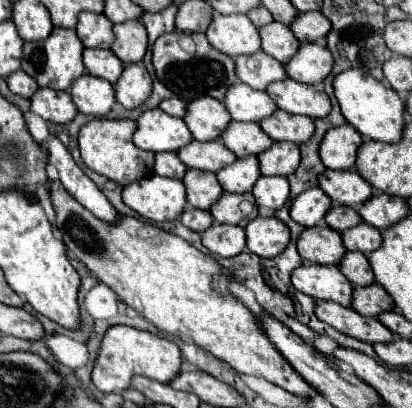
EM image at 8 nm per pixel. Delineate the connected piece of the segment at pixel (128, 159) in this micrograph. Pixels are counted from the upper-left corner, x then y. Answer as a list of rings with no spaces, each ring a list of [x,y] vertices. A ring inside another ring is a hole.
[[[93,119],[79,131],[79,151],[83,163],[93,169],[95,173],[119,183],[129,185],[133,181],[139,181],[147,175],[153,175],[155,155],[151,151],[143,151],[135,147],[131,135],[135,133],[135,121],[131,119]]]

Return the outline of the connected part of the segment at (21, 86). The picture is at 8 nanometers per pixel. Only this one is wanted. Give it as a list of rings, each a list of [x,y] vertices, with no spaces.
[[[15,71],[13,75],[9,75],[7,85],[15,95],[23,99],[31,99],[31,95],[35,95],[35,91],[39,89],[35,79],[31,79],[31,75],[27,75],[25,71]]]

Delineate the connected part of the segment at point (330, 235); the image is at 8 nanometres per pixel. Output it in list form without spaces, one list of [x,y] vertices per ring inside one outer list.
[[[309,227],[301,233],[297,243],[299,255],[317,265],[339,265],[339,259],[347,253],[341,235],[329,227]]]

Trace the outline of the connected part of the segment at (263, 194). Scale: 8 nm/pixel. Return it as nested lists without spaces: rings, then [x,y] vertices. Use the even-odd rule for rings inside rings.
[[[259,177],[253,195],[259,207],[269,207],[273,211],[281,209],[289,199],[289,181],[285,177]]]

